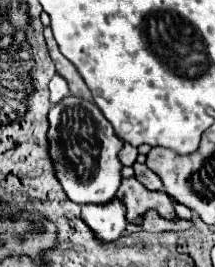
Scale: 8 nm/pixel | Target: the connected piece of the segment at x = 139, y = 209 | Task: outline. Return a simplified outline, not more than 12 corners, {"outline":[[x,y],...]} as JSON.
{"outline":[[135,178],[121,182],[117,198],[125,218],[141,226],[155,210],[165,220],[177,220],[173,202],[163,192],[149,192]]}

